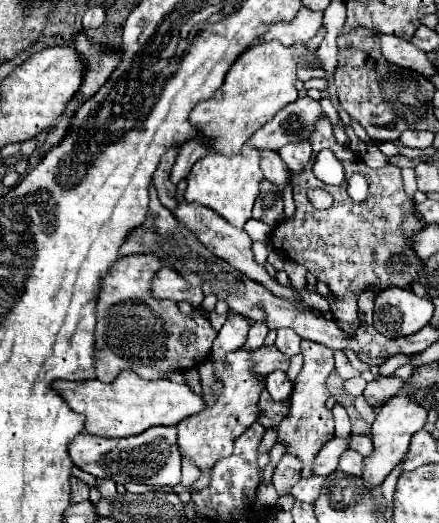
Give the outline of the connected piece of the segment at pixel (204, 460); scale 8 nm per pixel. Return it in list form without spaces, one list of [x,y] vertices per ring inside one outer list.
[[[238,349],[238,351],[228,353],[224,357],[224,361],[216,361],[216,363],[214,363],[214,357],[210,355],[208,361],[212,365],[220,367],[220,369],[214,369],[214,377],[220,379],[222,391],[218,393],[214,403],[206,403],[204,411],[200,411],[198,415],[190,415],[188,419],[182,419],[180,425],[176,425],[176,429],[178,429],[178,447],[180,447],[182,459],[196,465],[202,473],[210,471],[214,467],[216,459],[232,455],[234,439],[240,437],[250,427],[250,423],[256,421],[256,417],[258,417],[256,403],[258,403],[258,397],[260,397],[260,391],[262,391],[264,385],[250,371],[250,367],[254,365],[250,355],[252,355],[250,351]]]

